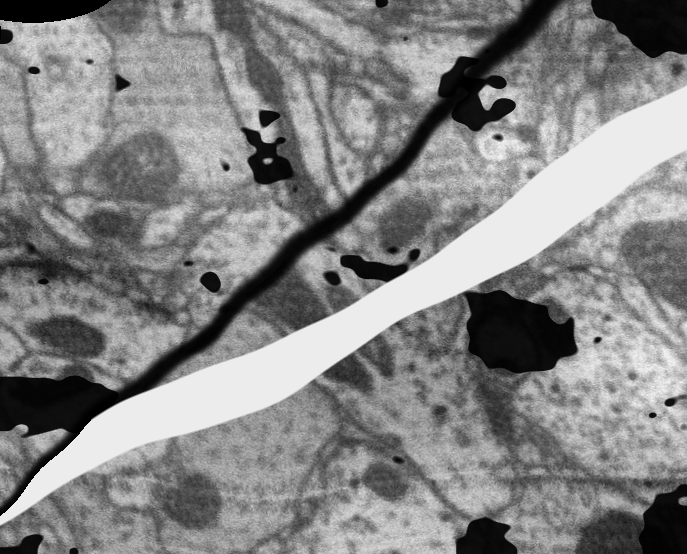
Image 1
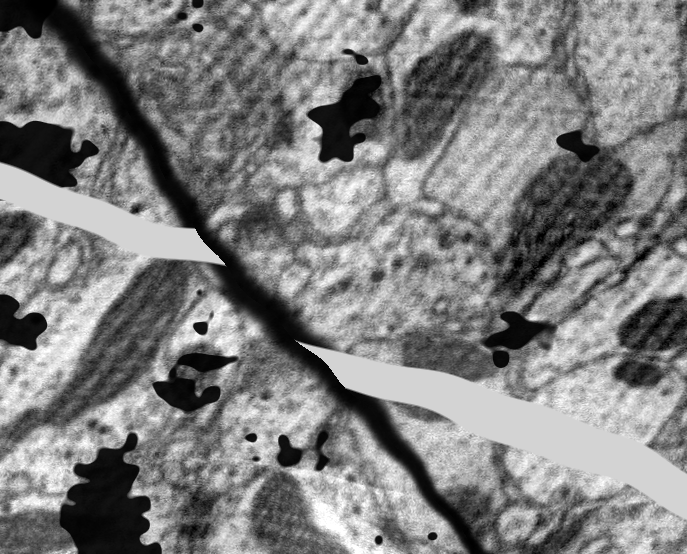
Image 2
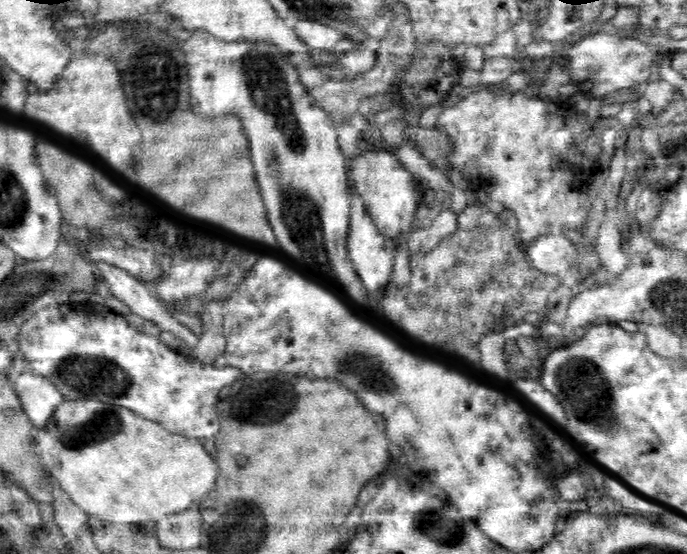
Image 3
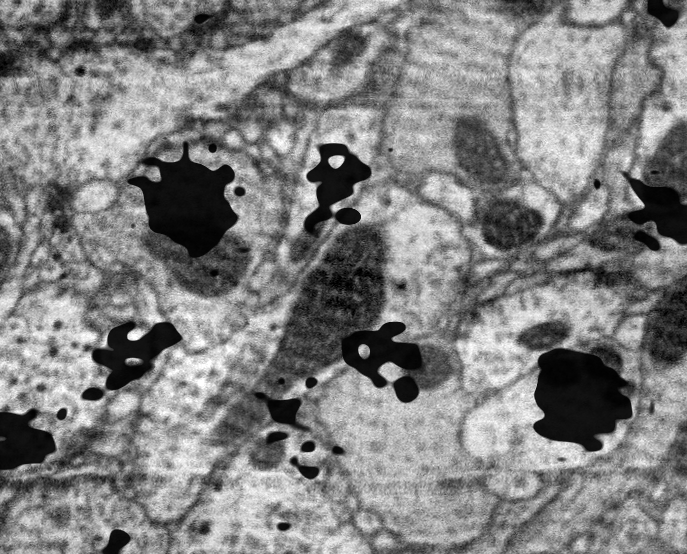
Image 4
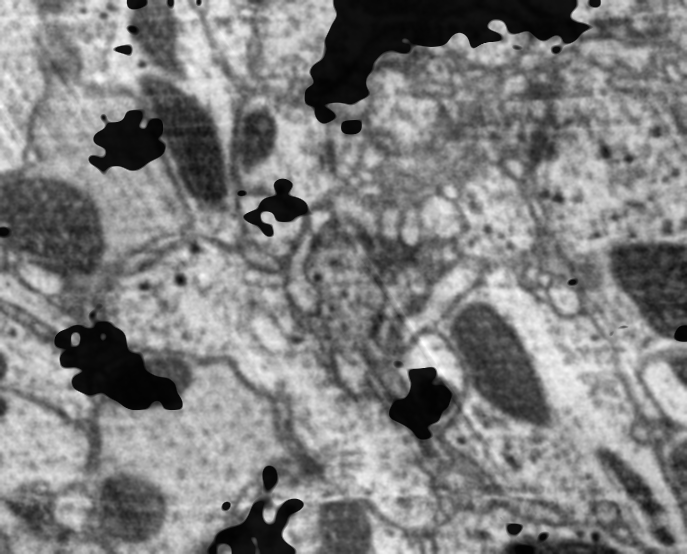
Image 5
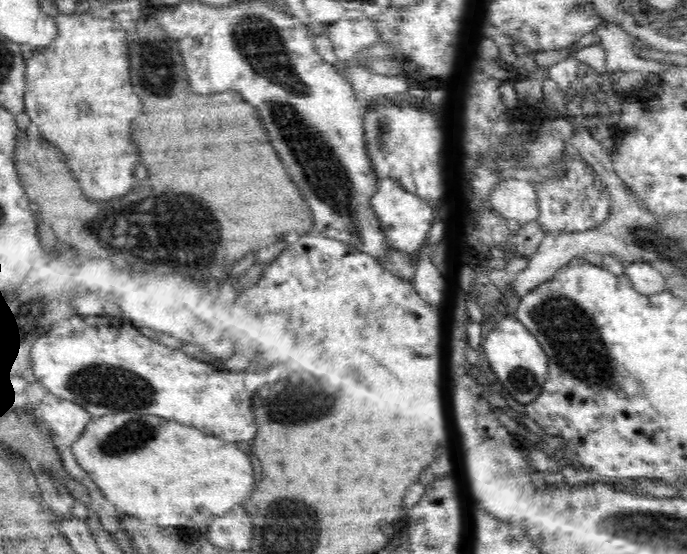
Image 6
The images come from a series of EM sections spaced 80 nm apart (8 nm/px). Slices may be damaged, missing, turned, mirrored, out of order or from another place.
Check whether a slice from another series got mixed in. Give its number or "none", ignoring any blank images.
none

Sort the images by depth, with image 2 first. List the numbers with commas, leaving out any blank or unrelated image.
2, 5, 6, 3, 1, 4

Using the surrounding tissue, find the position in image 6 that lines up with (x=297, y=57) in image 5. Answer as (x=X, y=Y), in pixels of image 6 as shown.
(x=417, y=55)

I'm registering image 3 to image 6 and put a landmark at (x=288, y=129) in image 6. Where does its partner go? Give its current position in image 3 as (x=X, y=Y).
(x=271, y=166)

